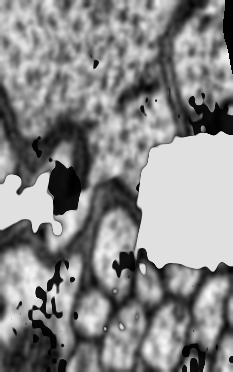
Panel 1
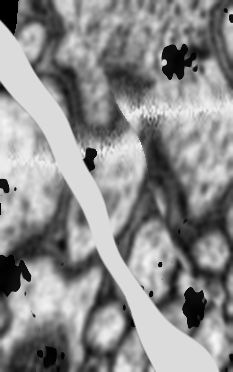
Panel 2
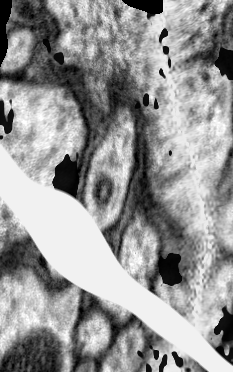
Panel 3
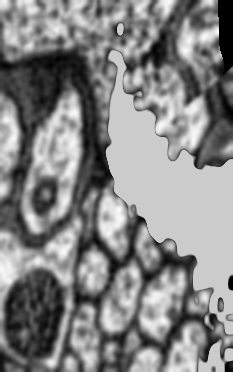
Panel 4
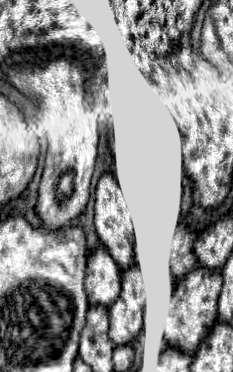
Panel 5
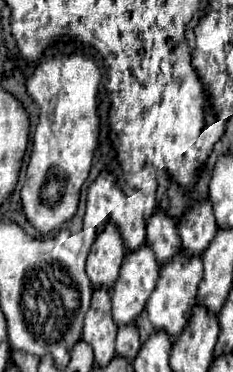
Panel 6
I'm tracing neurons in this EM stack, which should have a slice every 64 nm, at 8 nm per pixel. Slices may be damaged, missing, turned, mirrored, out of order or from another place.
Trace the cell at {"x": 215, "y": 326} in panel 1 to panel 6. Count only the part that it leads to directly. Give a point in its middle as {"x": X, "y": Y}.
{"x": 219, "y": 261}

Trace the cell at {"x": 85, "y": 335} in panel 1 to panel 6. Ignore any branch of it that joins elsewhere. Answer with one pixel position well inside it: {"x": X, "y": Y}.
{"x": 103, "y": 265}

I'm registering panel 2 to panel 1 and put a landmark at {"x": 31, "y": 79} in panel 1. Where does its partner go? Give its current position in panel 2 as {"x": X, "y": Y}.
{"x": 91, "y": 32}

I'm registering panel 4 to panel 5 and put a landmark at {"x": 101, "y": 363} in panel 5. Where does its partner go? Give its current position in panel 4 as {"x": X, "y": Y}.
{"x": 90, "y": 353}

